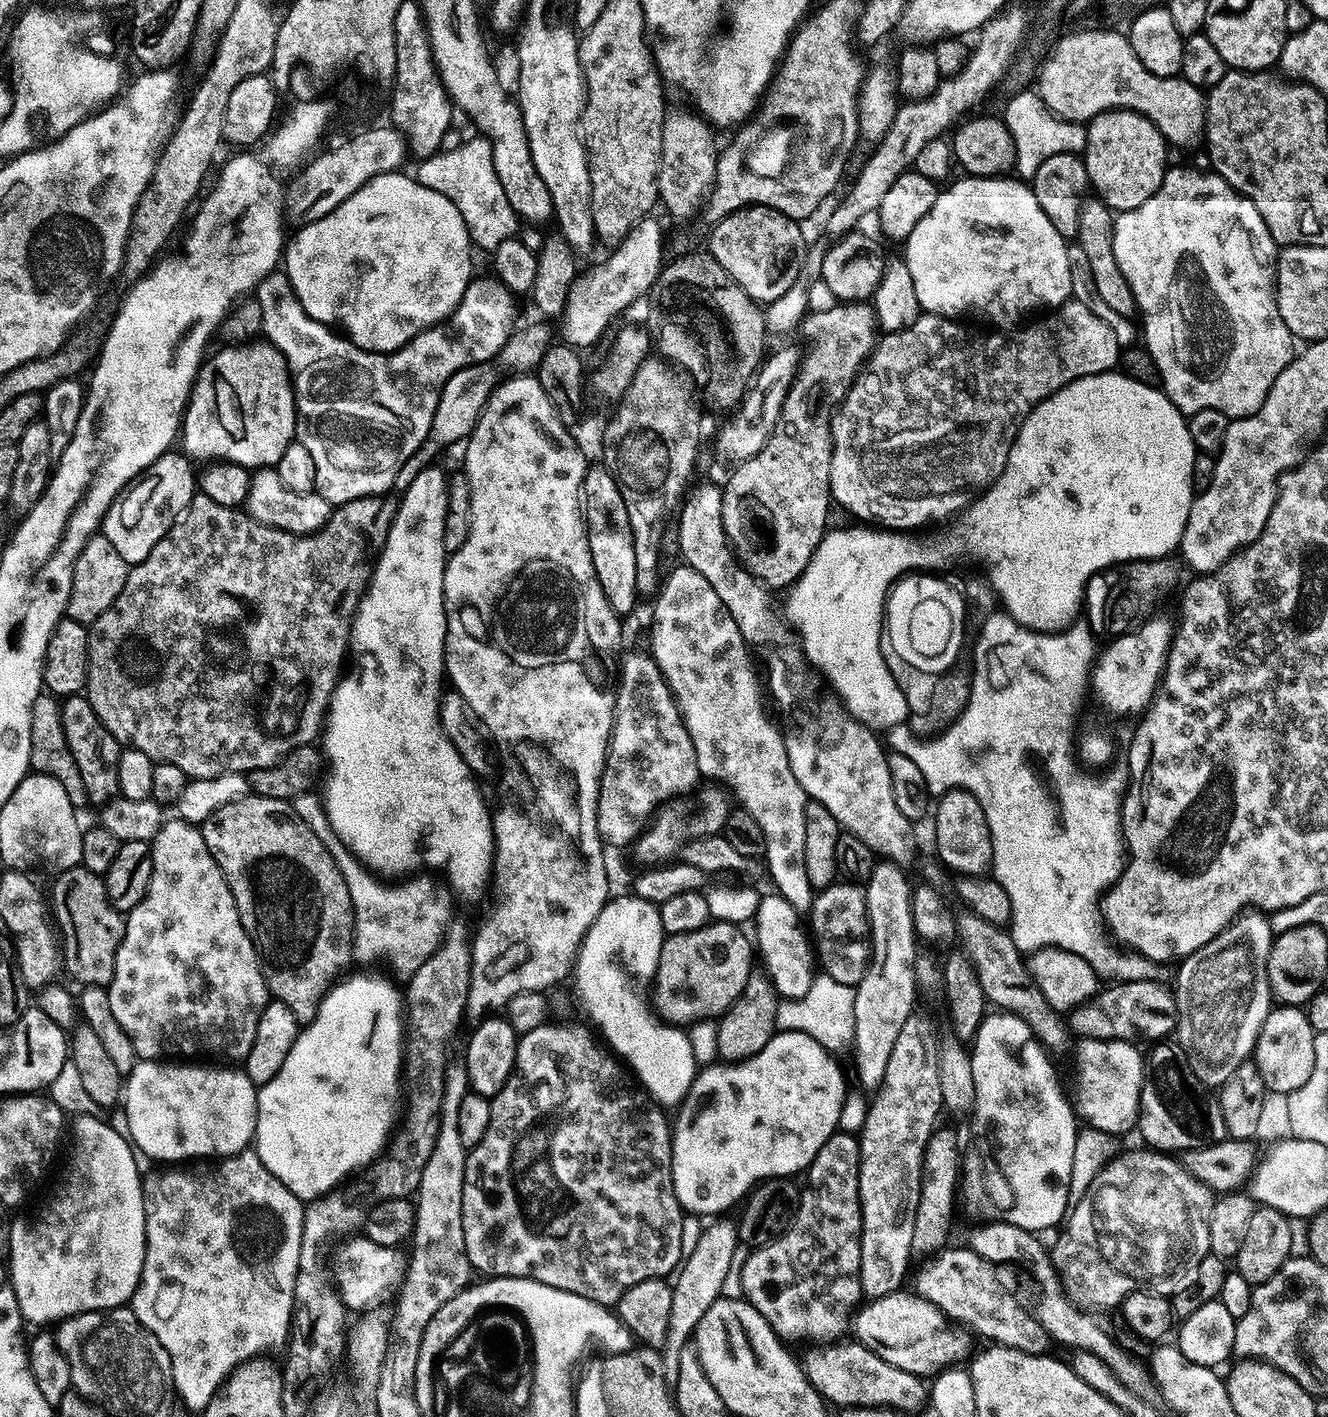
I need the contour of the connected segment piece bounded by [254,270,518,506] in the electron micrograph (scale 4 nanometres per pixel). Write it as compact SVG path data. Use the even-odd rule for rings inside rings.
M277 270L272 272L259 286L254 289L256 300L262 306L262 322L264 323L263 335L266 337L267 343L273 344L277 350L286 358L288 363L288 371L294 377L294 391L296 394L296 434L295 439L302 446L306 446L306 450L310 450L310 458L314 458L314 470L316 471L316 487L315 491L322 498L326 498L329 504L335 506L345 504L354 498L362 498L363 496L378 496L387 493L393 487L395 475L401 470L403 464L418 449L423 446L423 442L428 437L428 431L431 428L431 420L434 418L436 407L438 406L440 395L446 382L456 372L471 364L482 363L484 360L496 356L514 332L517 331L516 324L516 300L517 297L507 288L505 284L501 284L495 278L489 280L473 279L469 284L466 294L462 298L462 302L458 302L458 306L452 311L452 315L447 320L435 324L432 328L428 328L424 332L419 332L414 339L408 344L403 344L396 352L367 352L353 344L351 340L343 335L335 336L333 329L327 324L318 322L314 318L310 318L306 314L306 310L302 308L298 298L292 290L292 283L288 280L287 275L283 271Z

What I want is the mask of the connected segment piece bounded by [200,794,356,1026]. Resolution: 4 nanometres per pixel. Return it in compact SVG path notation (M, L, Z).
M249 794L210 814L200 833L234 894L238 918L262 961L271 999L286 1002L300 1025L308 1025L316 1019L329 988L349 971L348 963L354 960L352 937L356 919L342 870L338 870L334 858L330 858L330 850L318 842L318 834L310 830L287 800Z

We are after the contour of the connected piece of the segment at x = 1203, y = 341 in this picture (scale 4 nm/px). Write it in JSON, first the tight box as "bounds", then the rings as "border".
{"bounds":[1114,168,1298,418],"border":[[[1172,168],[1164,173],[1164,181],[1160,189],[1142,206],[1134,210],[1126,210],[1116,216],[1114,222],[1114,258],[1118,258],[1118,270],[1130,282],[1130,290],[1134,290],[1134,298],[1139,315],[1144,315],[1142,324],[1142,344],[1153,356],[1160,371],[1160,381],[1164,395],[1170,397],[1172,404],[1179,412],[1191,414],[1198,410],[1222,410],[1230,418],[1249,416],[1262,406],[1266,394],[1270,394],[1270,386],[1274,386],[1274,378],[1286,370],[1286,366],[1298,351],[1297,341],[1292,331],[1282,320],[1276,301],[1276,263],[1278,261],[1278,245],[1270,234],[1266,222],[1262,222],[1262,214],[1254,210],[1254,202],[1250,202],[1241,192],[1234,191],[1228,183],[1211,170],[1199,172],[1196,168]]]}

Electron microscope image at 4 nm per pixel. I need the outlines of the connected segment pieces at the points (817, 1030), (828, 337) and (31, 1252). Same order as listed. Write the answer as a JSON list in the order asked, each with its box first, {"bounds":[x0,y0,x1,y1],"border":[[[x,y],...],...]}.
[{"bounds":[776,974,856,1054],"border":[[[816,974],[813,985],[803,996],[796,999],[781,999],[776,1006],[776,1026],[782,1032],[810,1034],[827,1052],[840,1054],[844,1047],[856,1038],[854,1022],[856,990],[851,984],[834,982],[834,978]]]},{"bounds":[722,302,878,590],"border":[[[838,302],[830,310],[812,312],[807,317],[807,326],[816,335],[816,341],[803,357],[796,379],[792,381],[792,387],[784,399],[780,416],[768,435],[766,446],[762,446],[754,458],[739,461],[733,467],[736,469],[732,477],[722,484],[722,526],[728,535],[728,543],[732,545],[732,551],[744,569],[769,590],[791,589],[806,570],[814,550],[822,542],[829,527],[832,413],[856,381],[856,376],[878,339],[876,310],[868,302]]]},{"bounds":[6,1116,146,1326],"border":[[[80,1116],[76,1120],[76,1161],[68,1168],[68,1185],[60,1192],[60,1197],[52,1204],[49,1212],[44,1212],[32,1228],[28,1224],[20,1224],[13,1227],[8,1233],[8,1255],[6,1263],[12,1281],[12,1289],[16,1295],[16,1301],[20,1307],[20,1315],[25,1321],[36,1326],[48,1326],[53,1322],[59,1322],[67,1317],[76,1316],[79,1312],[98,1312],[111,1310],[127,1305],[136,1292],[136,1287],[142,1274],[142,1262],[144,1261],[144,1243],[146,1242],[146,1218],[144,1217],[144,1185],[142,1176],[134,1166],[133,1145],[129,1137],[123,1131],[115,1132],[104,1120],[96,1116]]]}]

